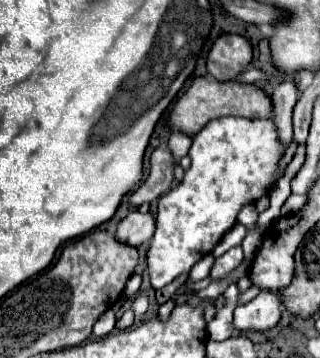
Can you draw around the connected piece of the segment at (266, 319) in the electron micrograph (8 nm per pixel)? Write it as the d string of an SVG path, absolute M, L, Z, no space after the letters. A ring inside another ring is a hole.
M263 290L257 298L235 308L235 334L245 330L269 330L281 320L281 298L271 290Z

